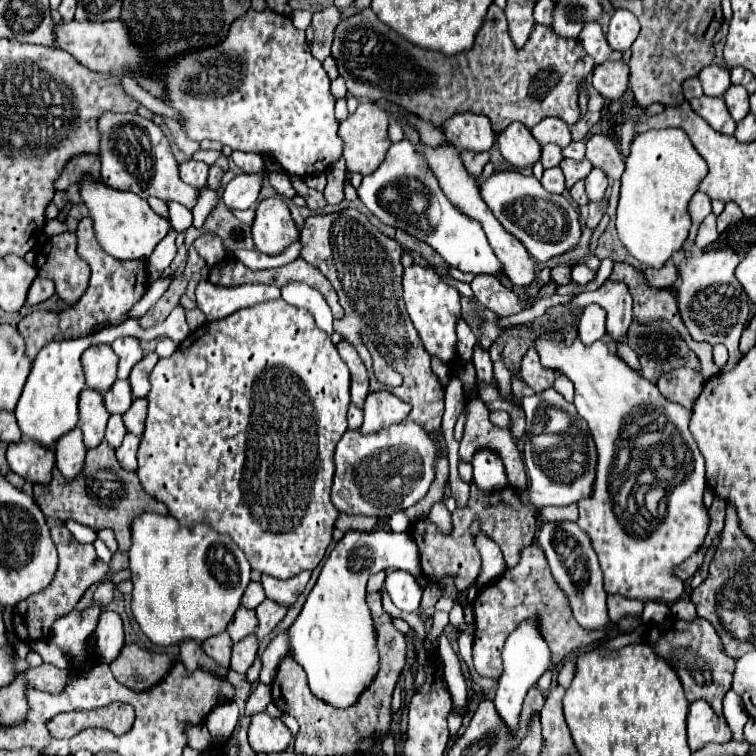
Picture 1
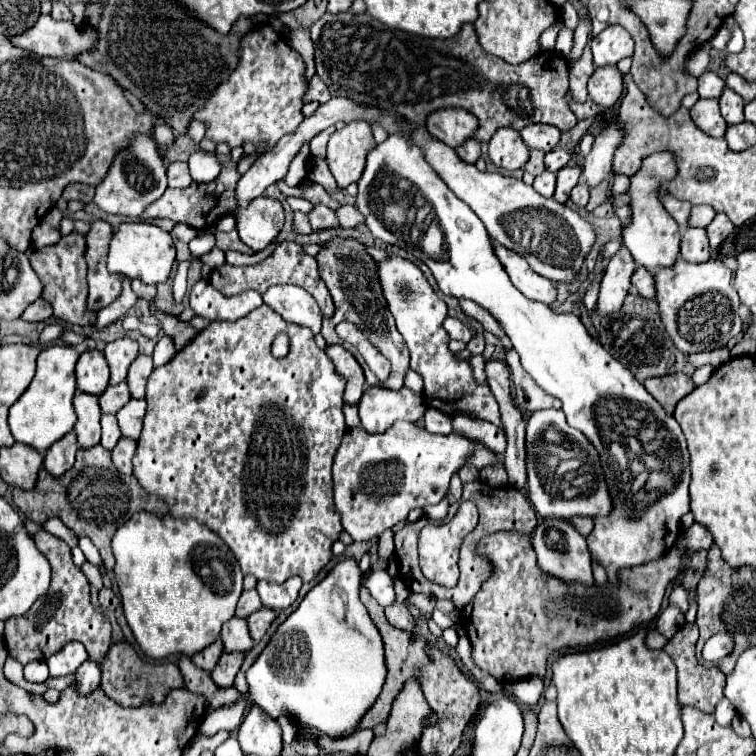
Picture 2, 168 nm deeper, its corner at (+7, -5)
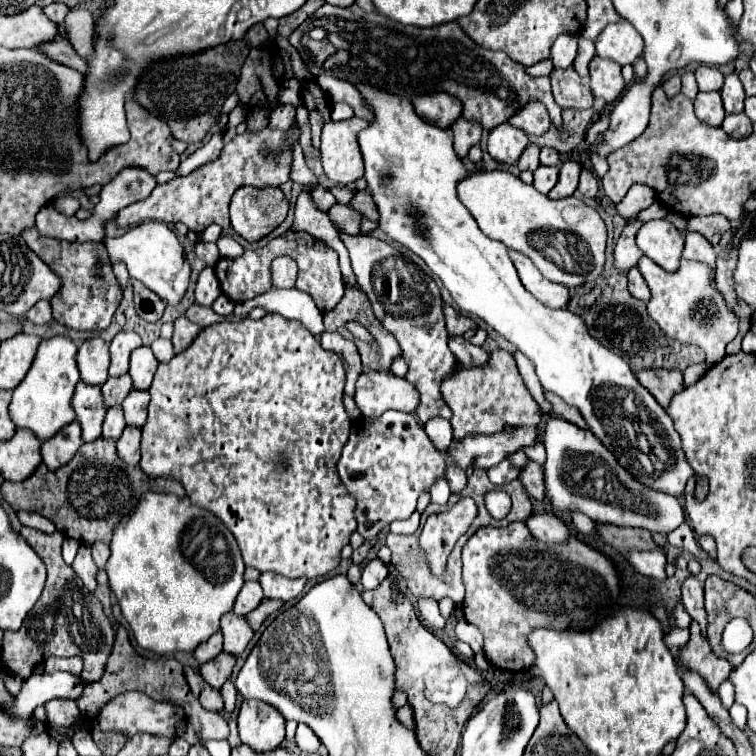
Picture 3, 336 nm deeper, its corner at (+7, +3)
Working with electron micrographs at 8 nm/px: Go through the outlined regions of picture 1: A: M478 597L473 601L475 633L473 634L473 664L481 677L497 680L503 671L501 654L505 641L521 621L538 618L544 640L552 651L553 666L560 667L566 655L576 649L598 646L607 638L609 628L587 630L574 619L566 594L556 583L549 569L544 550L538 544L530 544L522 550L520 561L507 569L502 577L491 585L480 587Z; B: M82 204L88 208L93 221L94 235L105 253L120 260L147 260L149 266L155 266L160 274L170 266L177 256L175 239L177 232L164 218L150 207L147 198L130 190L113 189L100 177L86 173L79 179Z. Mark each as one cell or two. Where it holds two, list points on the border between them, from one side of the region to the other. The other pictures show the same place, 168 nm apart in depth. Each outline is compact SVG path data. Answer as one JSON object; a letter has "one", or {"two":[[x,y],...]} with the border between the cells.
{"A":"one","B":{"two":[[171,227],[164,238],[154,247],[147,260]]}}

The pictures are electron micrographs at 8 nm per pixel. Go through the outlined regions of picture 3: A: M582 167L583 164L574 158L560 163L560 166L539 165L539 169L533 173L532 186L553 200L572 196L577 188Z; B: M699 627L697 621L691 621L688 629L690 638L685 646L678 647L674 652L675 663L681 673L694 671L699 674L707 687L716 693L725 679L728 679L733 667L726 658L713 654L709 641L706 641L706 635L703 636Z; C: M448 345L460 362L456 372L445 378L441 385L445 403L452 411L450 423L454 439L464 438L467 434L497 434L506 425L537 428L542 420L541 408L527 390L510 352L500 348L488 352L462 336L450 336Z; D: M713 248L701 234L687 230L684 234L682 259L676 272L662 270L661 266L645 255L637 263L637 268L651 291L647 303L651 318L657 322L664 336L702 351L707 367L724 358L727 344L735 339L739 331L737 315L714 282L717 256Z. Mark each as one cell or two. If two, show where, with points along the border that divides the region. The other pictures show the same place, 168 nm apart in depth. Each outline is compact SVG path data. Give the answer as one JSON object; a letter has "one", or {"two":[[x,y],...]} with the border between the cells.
{"A":{"two":[[560,166],[554,186],[545,194]]},"B":"one","C":{"two":[[490,352],[488,362],[485,365],[465,366],[460,363]]},"D":{"two":[[682,257],[708,263],[714,268]]}}

